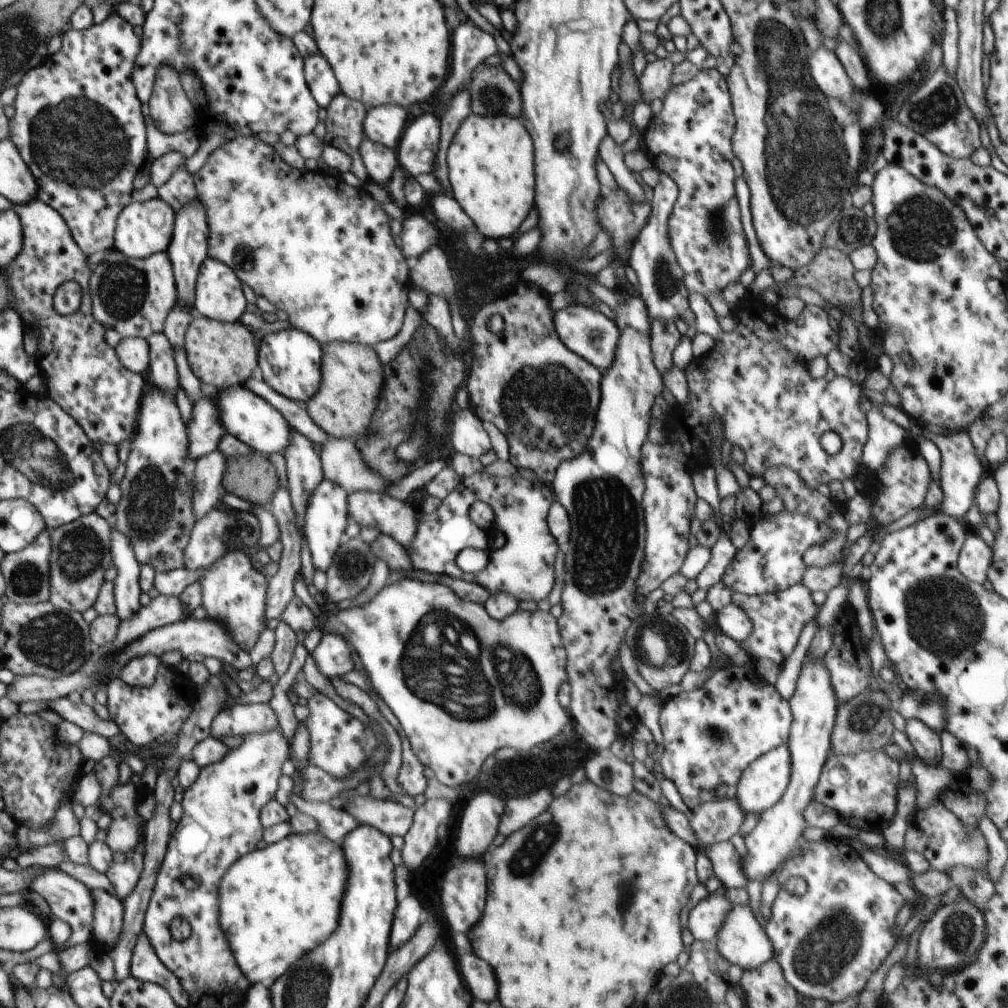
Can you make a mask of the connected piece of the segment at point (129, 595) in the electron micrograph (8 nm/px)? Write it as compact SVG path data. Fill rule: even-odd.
M111 521L111 559L118 570L118 576L113 581L117 617L121 621L134 618L137 610L143 606L140 603L140 564L136 560L129 538L118 532Z

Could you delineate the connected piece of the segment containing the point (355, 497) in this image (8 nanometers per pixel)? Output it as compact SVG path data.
M354 491L347 502L348 515L360 526L377 528L404 548L411 545L421 514L418 508L386 493L370 491Z

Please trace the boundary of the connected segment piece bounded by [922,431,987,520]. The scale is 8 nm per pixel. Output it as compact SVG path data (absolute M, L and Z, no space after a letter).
M923 431L922 436L932 441L942 454L940 482L943 496L942 504L938 506L937 514L946 514L953 518L958 518L958 520L962 520L975 504L975 491L978 484L984 478L984 475L987 473L987 468L983 462L980 462L978 456L976 456L976 450L974 450L974 446L966 431L952 432L952 434L942 436Z

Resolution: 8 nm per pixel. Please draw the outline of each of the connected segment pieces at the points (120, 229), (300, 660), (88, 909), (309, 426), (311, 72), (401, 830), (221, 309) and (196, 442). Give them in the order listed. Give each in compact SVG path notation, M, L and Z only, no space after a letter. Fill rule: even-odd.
M159 197L141 203L132 201L119 215L114 250L135 259L145 259L156 253L167 252L172 240L174 223L174 209Z
M296 633L297 635L297 647L293 654L293 659L291 662L291 665L288 669L288 671L282 675L280 678L277 678L275 681L273 681L274 687L273 692L274 696L273 699L270 700L268 703L271 706L271 709L274 713L276 713L279 727L281 728L281 733L284 735L284 738L287 740L290 745L292 744L293 737L297 733L297 730L299 729L299 720L296 718L296 715L294 714L294 707L295 707L295 701L292 698L292 692L291 686L302 677L302 668L304 668L304 664L306 664L306 660L308 660L308 656L311 654L308 652L308 650L302 645L302 641L305 637L306 633Z
M48 868L43 874L36 877L28 889L34 889L38 894L43 896L43 899L47 902L49 909L52 911L54 919L62 919L70 925L72 929L70 938L66 940L62 947L59 947L60 950L80 943L91 942L93 910L95 909L91 889L85 884L82 884L79 880L68 876L68 874L62 872L59 868Z
M258 374L250 377L245 382L244 387L251 390L254 394L261 396L272 406L275 406L287 422L290 423L291 428L304 435L308 440L311 440L313 444L320 444L322 446L329 439L329 434L325 433L309 417L305 404L278 394Z
M321 53L311 54L303 61L305 81L314 100L319 107L327 108L331 100L341 92L338 79L330 63Z
M369 795L354 797L344 808L361 824L377 828L384 835L404 836L412 826L415 811L394 800L375 800Z
M206 257L195 288L193 310L209 319L233 323L248 306L241 280L223 262Z
M206 392L206 396L193 403L192 420L187 426L188 456L194 460L216 450L224 435L228 434L221 421L218 399L221 394Z

